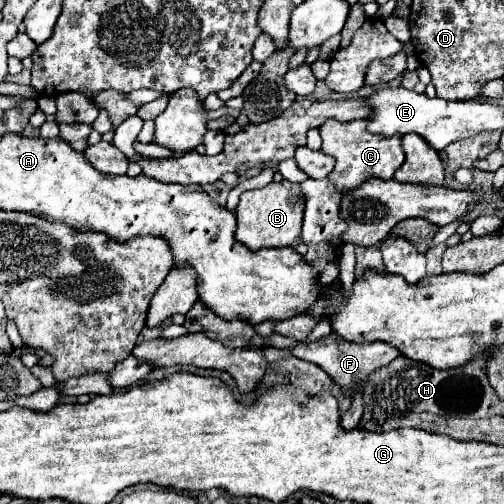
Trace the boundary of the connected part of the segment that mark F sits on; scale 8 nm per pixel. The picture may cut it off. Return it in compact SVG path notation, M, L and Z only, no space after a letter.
M330 333L330 335L314 341L314 343L298 343L298 345L294 345L294 347L290 347L290 353L292 353L294 357L302 359L302 361L320 365L320 367L332 377L332 381L334 381L338 387L342 387L342 389L346 389L346 391L350 389L350 395L352 395L351 406L350 409L348 409L348 413L342 417L342 419L348 419L348 421L342 421L344 429L356 427L356 425L360 423L360 419L362 419L362 403L364 403L364 401L362 401L362 391L356 389L356 387L360 387L374 371L386 367L388 363L392 363L392 361L400 355L396 347L392 347L392 345L388 345L388 343L384 343L384 341L352 343L352 341L342 339L342 337L336 335L336 333Z

